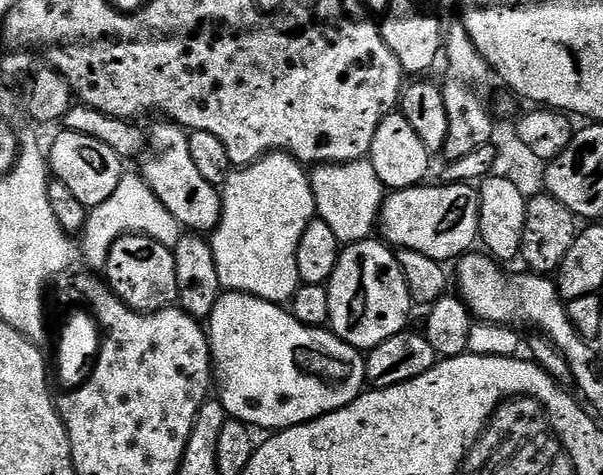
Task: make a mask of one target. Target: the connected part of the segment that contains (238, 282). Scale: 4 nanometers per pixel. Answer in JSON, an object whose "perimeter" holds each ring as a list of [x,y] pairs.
{"perimeter":[[[275,151],[255,160],[247,167],[230,170],[221,193],[221,220],[213,232],[209,244],[215,253],[215,269],[219,269],[219,281],[225,291],[238,291],[266,299],[272,303],[288,304],[297,288],[302,286],[299,277],[299,241],[303,232],[317,214],[315,197],[312,196],[310,172],[292,155]]]}

